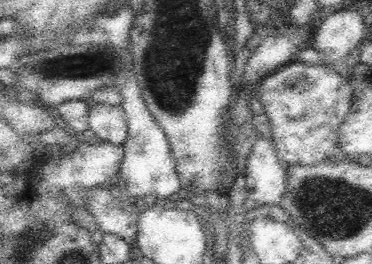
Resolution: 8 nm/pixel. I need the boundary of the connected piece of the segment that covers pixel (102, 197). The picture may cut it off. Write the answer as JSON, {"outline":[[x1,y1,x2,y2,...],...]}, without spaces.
{"outline":[[105,187,94,188,89,196,89,214,93,215,101,232,115,234,134,246,141,211,137,210,137,204,129,206,127,202,123,204]]}

